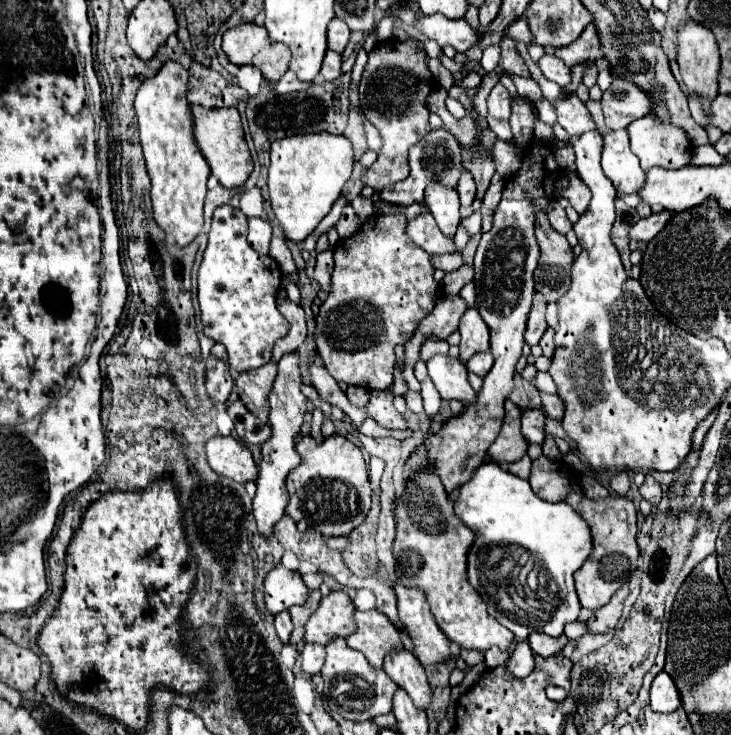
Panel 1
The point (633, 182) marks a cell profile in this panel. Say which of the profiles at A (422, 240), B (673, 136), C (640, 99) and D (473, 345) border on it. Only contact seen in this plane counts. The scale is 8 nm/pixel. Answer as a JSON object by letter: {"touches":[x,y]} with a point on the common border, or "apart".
{"A":"apart","B":{"touches":[633,152]},"C":{"touches":[616,129]},"D":"apart"}

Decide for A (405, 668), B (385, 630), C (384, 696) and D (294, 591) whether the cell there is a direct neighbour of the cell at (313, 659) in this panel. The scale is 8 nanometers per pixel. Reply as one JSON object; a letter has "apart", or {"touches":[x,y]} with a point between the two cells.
{"A":"apart","B":"apart","C":{"touches":[324,659]},"D":"apart"}

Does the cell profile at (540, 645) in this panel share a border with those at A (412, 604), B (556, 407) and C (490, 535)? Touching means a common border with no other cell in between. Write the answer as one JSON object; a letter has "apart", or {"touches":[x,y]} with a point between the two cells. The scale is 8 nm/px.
{"A":"apart","B":"apart","C":{"touches":[546,633]}}

